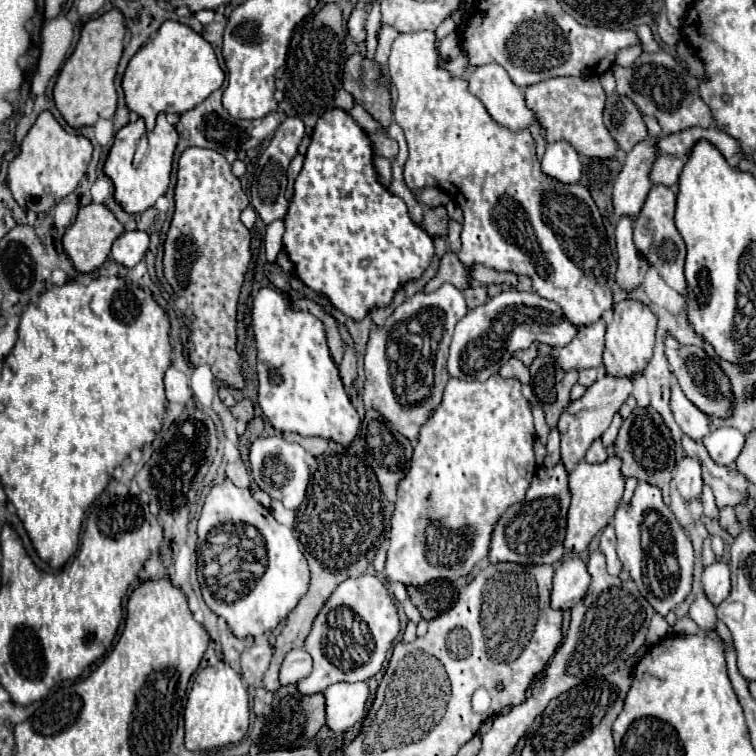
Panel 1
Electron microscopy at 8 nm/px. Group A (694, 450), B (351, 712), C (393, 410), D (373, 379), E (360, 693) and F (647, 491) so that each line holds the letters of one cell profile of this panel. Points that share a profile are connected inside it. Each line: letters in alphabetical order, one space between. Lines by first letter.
A
B E
C D
F

